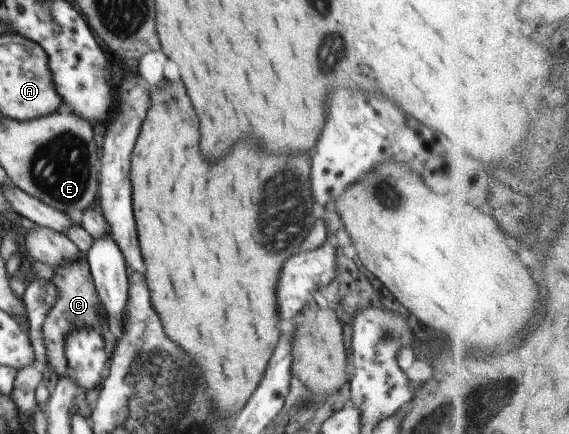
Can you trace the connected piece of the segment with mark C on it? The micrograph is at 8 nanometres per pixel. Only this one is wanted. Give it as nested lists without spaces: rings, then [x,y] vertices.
[[[87,258],[56,264],[51,282],[56,286],[58,295],[46,314],[46,319],[42,324],[42,335],[49,365],[53,369],[55,377],[59,378],[69,373],[65,355],[67,335],[76,328],[94,328],[96,331],[100,331],[100,322],[103,320],[108,324],[109,319],[104,304],[97,294]]]

